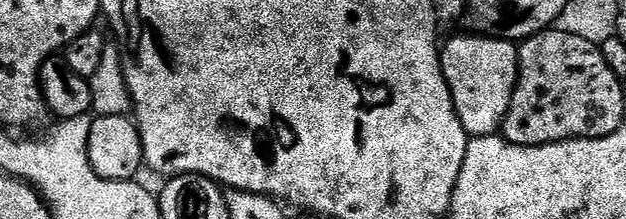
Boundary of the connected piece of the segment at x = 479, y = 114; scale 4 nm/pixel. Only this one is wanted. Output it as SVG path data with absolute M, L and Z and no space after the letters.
M469 36L454 38L441 47L442 71L448 88L452 92L454 111L462 127L470 138L489 138L497 135L502 129L502 121L512 104L512 92L518 83L518 46L502 38L489 36Z

